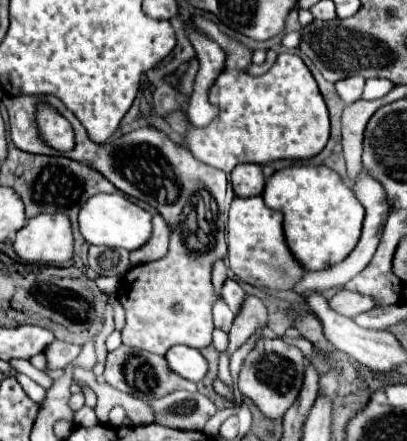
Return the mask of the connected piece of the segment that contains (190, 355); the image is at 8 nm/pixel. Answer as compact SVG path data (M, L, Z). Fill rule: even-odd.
M174 345L168 349L166 359L170 363L170 369L176 371L178 375L182 375L184 379L190 381L200 381L206 371L208 371L208 363L202 357L202 353L194 347L186 347L186 345Z

